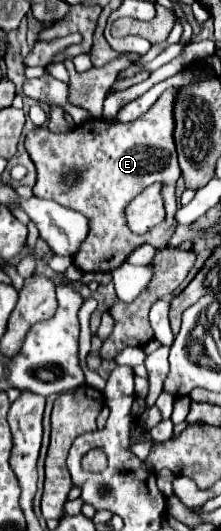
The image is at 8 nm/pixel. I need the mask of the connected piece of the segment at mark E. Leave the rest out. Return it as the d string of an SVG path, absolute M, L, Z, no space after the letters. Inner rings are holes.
M168 89L158 97L158 101L136 121L118 123L104 117L84 121L66 133L54 133L46 125L34 127L26 135L26 151L38 169L38 181L34 185L34 195L42 199L52 199L68 209L74 209L90 221L90 237L82 243L82 249L72 257L72 263L84 273L112 271L120 267L126 257L142 243L156 245L164 249L176 231L176 195L174 185L180 177L180 167L176 161L176 147L172 139L174 117L172 101L176 91ZM68 167L78 167L82 171L82 181L74 189L66 189L60 183L62 173ZM160 181L164 185L164 207L166 219L152 233L136 235L126 223L126 207L130 201L142 193L148 185Z

